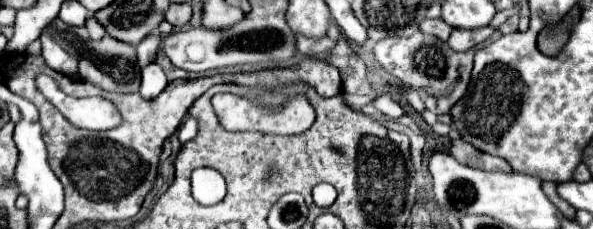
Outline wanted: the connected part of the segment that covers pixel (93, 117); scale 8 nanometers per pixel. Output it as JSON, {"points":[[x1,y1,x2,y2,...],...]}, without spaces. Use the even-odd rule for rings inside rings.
{"points":[[40,74,38,80,38,90,76,126,76,128,86,128,86,130,112,130,122,124,122,116,118,108,102,98,102,96,92,96,92,98,72,98,66,96,56,82]]}

